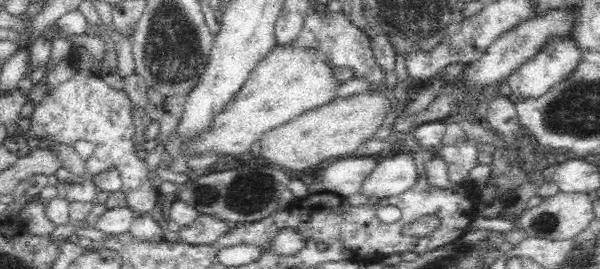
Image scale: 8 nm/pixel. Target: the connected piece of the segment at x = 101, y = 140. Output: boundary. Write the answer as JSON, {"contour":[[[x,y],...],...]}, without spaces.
{"contour":[[[75,70],[69,80],[57,84],[45,96],[40,104],[34,106],[30,117],[30,127],[26,136],[55,139],[55,145],[62,143],[74,145],[77,140],[86,140],[95,144],[95,151],[85,160],[85,172],[88,176],[98,175],[109,169],[115,169],[121,175],[121,192],[125,195],[127,206],[135,213],[156,214],[161,194],[149,180],[149,170],[145,161],[135,154],[135,124],[131,117],[131,100],[123,90],[111,88],[99,77],[87,77],[81,70]]]}

